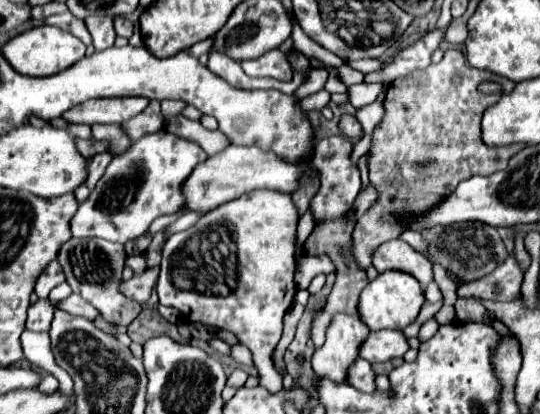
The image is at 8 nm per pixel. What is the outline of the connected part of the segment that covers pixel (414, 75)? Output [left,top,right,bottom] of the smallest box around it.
[354,47,524,267]

